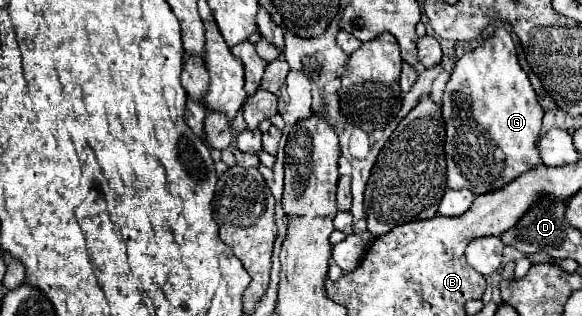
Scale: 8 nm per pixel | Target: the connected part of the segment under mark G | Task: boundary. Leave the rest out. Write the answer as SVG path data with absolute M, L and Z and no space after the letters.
M498 27L480 47L464 53L450 81L446 83L442 97L442 115L446 123L446 163L448 163L448 187L450 189L470 189L474 195L500 189L514 181L522 173L540 165L536 141L542 125L542 105L530 85L526 71L518 63L516 43L506 27Z

